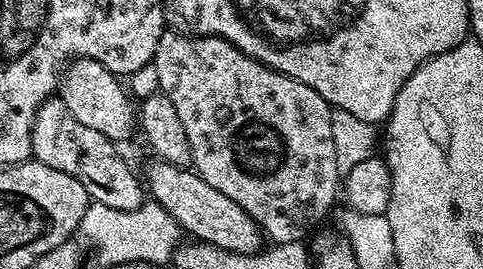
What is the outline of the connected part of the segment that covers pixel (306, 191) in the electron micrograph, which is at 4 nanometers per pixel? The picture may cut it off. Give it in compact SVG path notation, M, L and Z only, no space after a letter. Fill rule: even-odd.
M165 32L158 40L155 66L159 89L174 104L182 128L186 128L191 169L210 188L230 196L273 243L307 239L324 222L342 182L342 171L334 160L334 136L330 136L333 107L328 101L314 88L246 56L224 38Z

